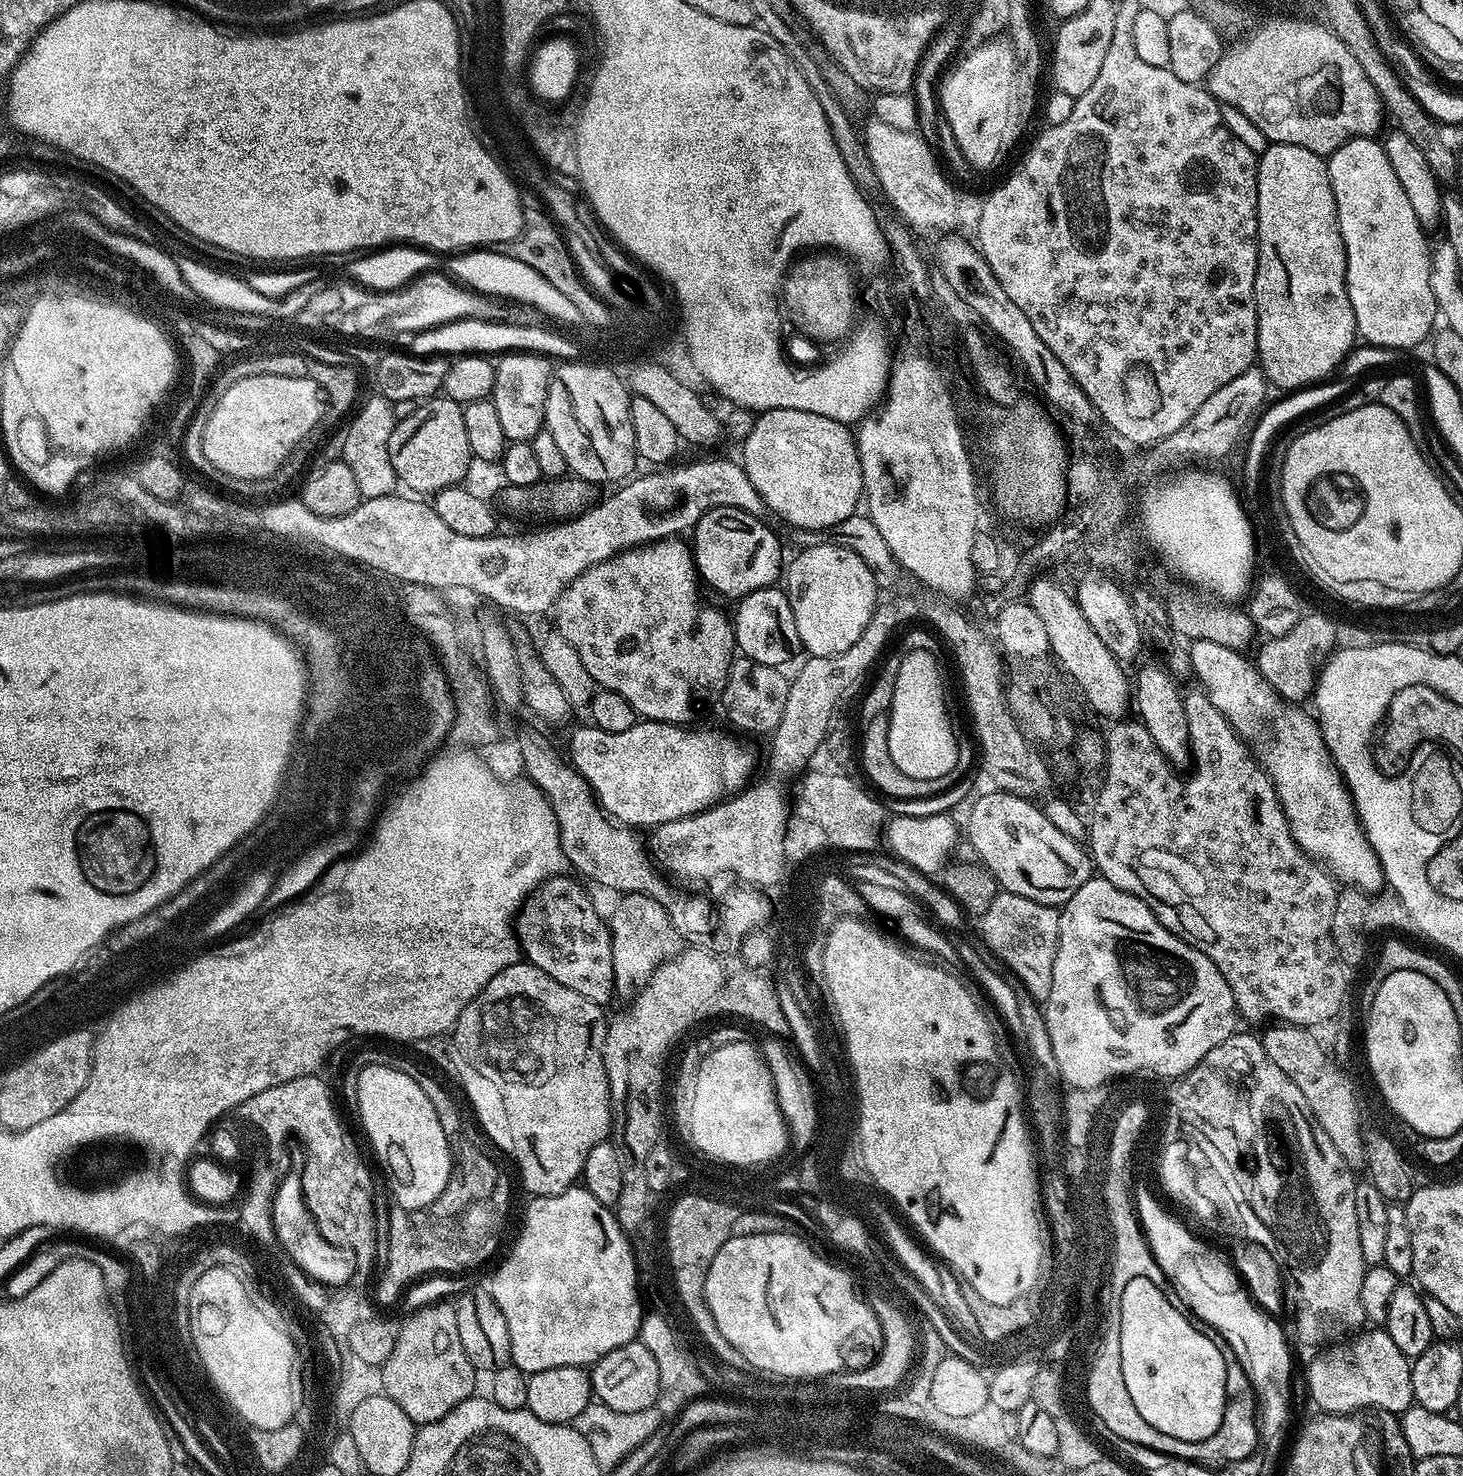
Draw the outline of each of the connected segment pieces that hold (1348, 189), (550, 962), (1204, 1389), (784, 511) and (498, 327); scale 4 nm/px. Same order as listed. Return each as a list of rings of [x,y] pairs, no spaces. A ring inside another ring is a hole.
[[[1357,136],[1348,139],[1338,151],[1326,160],[1330,174],[1330,186],[1334,190],[1334,202],[1338,214],[1338,226],[1342,230],[1342,242],[1346,246],[1348,267],[1348,297],[1354,310],[1356,331],[1361,341],[1378,348],[1412,348],[1429,339],[1433,331],[1432,319],[1438,311],[1434,293],[1430,288],[1432,255],[1426,229],[1418,222],[1390,158],[1386,158],[1384,145],[1379,139]]]
[[[565,878],[550,880],[535,897],[536,906],[523,909],[516,920],[516,939],[527,963],[538,966],[562,986],[578,990],[582,998],[608,1006],[618,991],[609,925],[596,913],[596,908],[583,892]]]
[[[1145,1276],[1126,1282],[1120,1315],[1120,1369],[1138,1414],[1154,1430],[1187,1445],[1210,1438],[1222,1422],[1226,1362],[1221,1345],[1207,1331],[1196,1332],[1197,1325],[1164,1297],[1164,1290]]]
[[[771,408],[753,419],[752,429],[742,441],[742,448],[742,465],[754,489],[761,495],[763,507],[768,512],[777,512],[786,523],[796,528],[805,528],[808,532],[820,532],[823,528],[832,530],[836,524],[856,514],[861,507],[864,471],[856,449],[856,438],[849,425],[834,418],[822,418],[822,414],[810,414],[806,410]]]
[[[464,319],[441,324],[438,328],[421,329],[411,335],[409,351],[413,355],[491,355],[510,351],[531,352],[554,360],[572,362],[577,355],[577,347],[571,337],[554,334],[545,327],[514,327],[485,320]]]

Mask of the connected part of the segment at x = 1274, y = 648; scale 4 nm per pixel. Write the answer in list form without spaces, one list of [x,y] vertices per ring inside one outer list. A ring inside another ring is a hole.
[[[1314,615],[1311,619],[1304,620],[1304,623],[1298,622],[1290,634],[1273,636],[1263,642],[1265,644],[1260,648],[1260,657],[1255,657],[1254,663],[1279,696],[1293,702],[1304,702],[1307,696],[1309,699],[1315,693],[1318,669],[1337,647],[1333,621]]]

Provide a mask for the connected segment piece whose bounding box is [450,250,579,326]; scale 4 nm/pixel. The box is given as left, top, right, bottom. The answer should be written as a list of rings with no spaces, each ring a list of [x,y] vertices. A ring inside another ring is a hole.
[[[468,250],[453,256],[450,262],[452,276],[461,285],[471,288],[488,288],[488,292],[508,292],[508,296],[524,296],[524,300],[532,300],[538,310],[549,321],[561,320],[566,326],[572,326],[579,320],[578,306],[566,298],[566,294],[558,294],[550,282],[538,270],[534,270],[525,262],[503,256],[493,250]]]

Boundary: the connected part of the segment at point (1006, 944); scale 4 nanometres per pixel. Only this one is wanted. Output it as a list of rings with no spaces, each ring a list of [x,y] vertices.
[[[997,891],[994,902],[990,902],[986,914],[978,917],[980,924],[980,936],[984,939],[983,947],[993,952],[1014,975],[1017,976],[1019,987],[1025,988],[1037,1002],[1043,1002],[1050,998],[1050,986],[1054,986],[1054,958],[1058,950],[1058,938],[1060,937],[1060,908],[1034,902],[1030,898],[1022,898],[1022,894]]]

